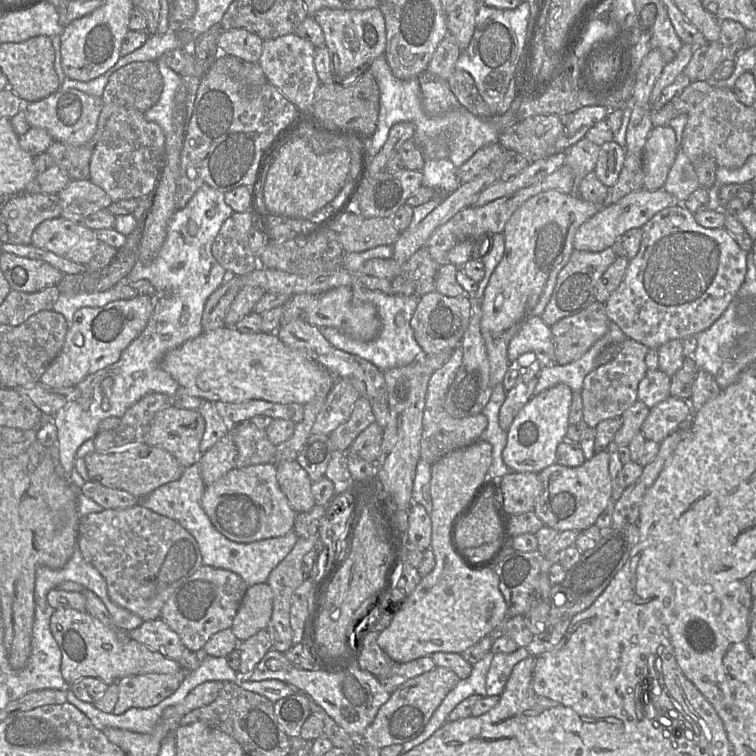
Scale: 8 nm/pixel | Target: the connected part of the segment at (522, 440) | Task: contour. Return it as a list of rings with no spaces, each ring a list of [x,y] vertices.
[[[558,384],[530,398],[507,430],[507,444],[502,458],[509,468],[514,472],[539,473],[556,463],[557,447],[565,441],[570,426],[572,396],[573,391],[568,385]]]

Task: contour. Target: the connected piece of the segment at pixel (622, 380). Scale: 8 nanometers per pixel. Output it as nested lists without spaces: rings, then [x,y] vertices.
[[[626,339],[620,344],[620,352],[615,358],[605,365],[597,367],[585,376],[581,390],[581,398],[583,402],[582,421],[585,422],[588,427],[595,429],[597,424],[603,420],[620,418],[623,412],[638,400],[638,386],[648,370],[645,363],[645,357],[648,350],[649,348],[642,343],[632,339]]]

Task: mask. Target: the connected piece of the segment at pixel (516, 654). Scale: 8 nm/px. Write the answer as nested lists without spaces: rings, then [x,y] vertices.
[[[518,648],[512,653],[494,654],[486,677],[486,694],[500,696],[513,667],[528,656],[530,655],[526,648]]]

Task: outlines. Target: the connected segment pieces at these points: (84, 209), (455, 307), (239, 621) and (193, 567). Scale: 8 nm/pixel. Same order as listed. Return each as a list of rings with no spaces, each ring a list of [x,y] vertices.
[[[90,179],[70,181],[57,196],[61,207],[60,217],[75,222],[107,209],[112,203],[110,196]]]
[[[434,290],[420,297],[410,324],[414,331],[415,339],[424,353],[433,355],[443,350],[455,349],[460,346],[471,315],[472,309],[469,295],[448,297]]]
[[[267,582],[248,587],[231,631],[243,642],[261,630],[266,630],[273,611],[273,591]]]
[[[140,504],[124,509],[104,509],[101,512],[89,513],[80,517],[78,525],[78,548],[84,560],[94,566],[106,580],[107,591],[111,600],[120,607],[136,614],[143,621],[160,619],[161,611],[166,601],[183,582],[185,582],[203,565],[199,546],[191,533],[189,533],[179,522],[174,519],[157,514],[156,512],[147,509]]]

